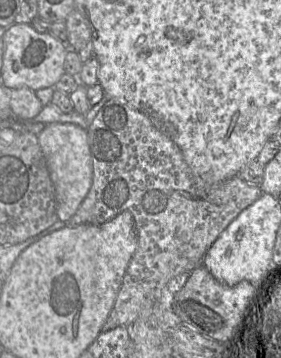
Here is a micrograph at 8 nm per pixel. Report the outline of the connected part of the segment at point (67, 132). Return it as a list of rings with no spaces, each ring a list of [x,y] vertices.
[[[53,123],[46,125],[37,139],[54,186],[57,216],[62,222],[68,222],[92,185],[93,167],[87,131],[71,123]]]

